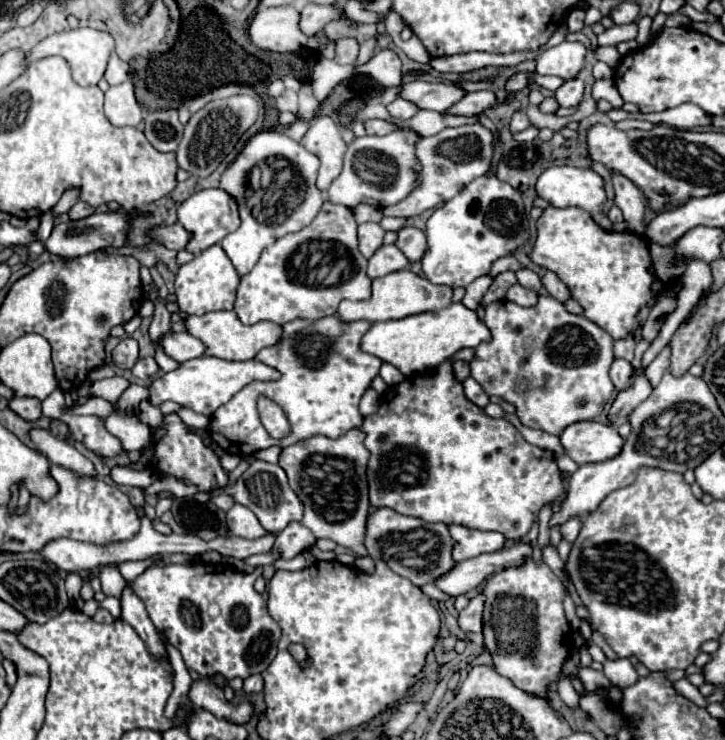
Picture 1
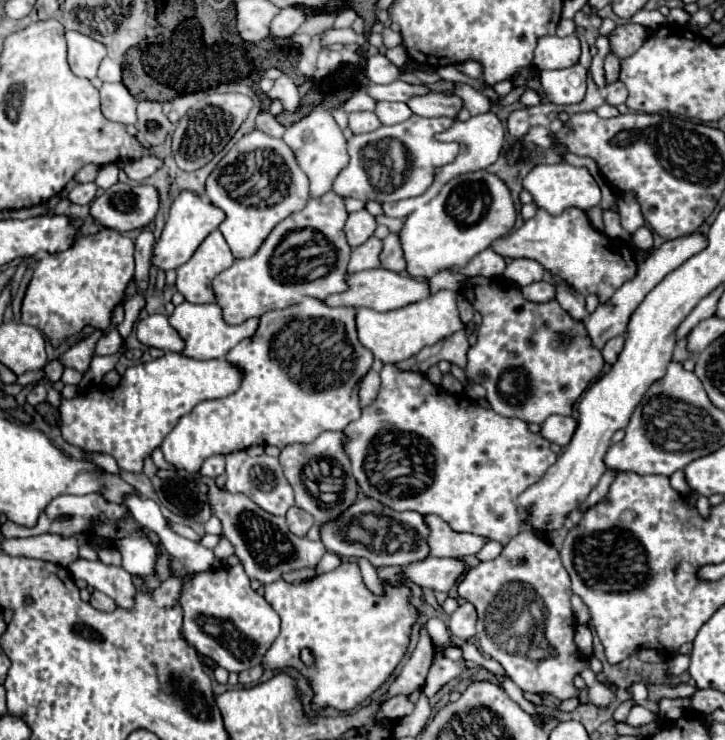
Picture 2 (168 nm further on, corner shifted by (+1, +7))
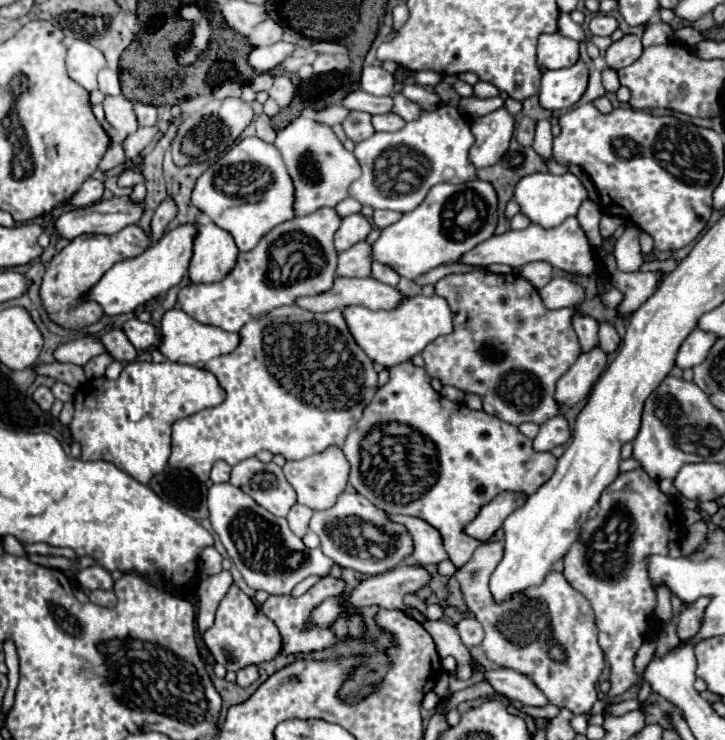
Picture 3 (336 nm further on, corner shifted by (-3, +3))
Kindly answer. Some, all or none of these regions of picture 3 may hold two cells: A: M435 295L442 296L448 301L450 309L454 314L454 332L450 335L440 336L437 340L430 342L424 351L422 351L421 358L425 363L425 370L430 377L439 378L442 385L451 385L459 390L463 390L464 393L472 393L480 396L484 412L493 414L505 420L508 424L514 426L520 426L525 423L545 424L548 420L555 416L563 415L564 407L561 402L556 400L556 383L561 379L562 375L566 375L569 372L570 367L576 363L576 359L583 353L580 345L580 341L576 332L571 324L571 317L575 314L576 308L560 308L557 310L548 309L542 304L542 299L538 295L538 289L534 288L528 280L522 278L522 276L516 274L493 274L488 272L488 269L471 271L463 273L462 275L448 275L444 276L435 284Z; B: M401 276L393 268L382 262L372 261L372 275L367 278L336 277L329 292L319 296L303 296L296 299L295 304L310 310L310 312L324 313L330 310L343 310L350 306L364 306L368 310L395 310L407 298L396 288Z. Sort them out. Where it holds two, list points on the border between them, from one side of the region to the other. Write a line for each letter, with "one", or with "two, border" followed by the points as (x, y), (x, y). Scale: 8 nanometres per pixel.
A: one
B: two, border (371, 276), (383, 282), (395, 287)

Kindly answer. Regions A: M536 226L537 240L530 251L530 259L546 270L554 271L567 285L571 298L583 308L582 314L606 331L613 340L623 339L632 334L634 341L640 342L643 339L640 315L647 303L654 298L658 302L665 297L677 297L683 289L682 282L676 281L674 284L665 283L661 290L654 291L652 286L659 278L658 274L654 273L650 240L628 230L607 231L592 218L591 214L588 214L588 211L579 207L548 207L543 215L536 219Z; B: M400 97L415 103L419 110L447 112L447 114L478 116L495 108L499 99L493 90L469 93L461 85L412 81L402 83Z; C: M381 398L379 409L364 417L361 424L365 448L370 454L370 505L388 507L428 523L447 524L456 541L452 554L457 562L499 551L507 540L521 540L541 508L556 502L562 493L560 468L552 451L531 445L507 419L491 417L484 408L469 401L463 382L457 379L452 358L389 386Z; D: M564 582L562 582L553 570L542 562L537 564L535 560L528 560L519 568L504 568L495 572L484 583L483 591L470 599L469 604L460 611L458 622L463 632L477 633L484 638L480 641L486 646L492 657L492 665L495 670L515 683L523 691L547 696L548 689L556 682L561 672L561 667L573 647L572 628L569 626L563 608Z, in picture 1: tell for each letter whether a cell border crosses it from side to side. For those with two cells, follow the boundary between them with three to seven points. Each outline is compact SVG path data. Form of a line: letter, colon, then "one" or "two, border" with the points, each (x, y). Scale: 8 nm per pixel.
A: one
B: two, border (468, 92), (457, 102), (454, 102), (446, 111)
C: two, border (449, 526), (453, 523), (463, 524), (480, 530), (498, 530), (508, 539)
D: two, border (482, 592), (484, 606), (480, 635)

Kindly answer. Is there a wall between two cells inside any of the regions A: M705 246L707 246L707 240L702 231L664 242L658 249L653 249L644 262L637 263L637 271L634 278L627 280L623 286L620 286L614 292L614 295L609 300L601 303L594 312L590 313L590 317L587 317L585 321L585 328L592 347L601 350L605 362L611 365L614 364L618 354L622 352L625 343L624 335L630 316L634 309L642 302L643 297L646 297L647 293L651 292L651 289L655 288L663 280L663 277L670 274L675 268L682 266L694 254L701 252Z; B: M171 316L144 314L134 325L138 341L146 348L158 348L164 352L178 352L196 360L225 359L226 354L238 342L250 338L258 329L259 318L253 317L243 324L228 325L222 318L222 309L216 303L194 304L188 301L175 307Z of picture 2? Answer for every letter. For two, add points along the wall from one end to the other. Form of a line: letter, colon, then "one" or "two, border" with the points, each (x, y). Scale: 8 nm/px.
A: two, border (623, 335), (611, 337), (601, 348), (601, 351)
B: two, border (168, 316), (167, 321), (169, 325), (183, 341), (181, 352)

